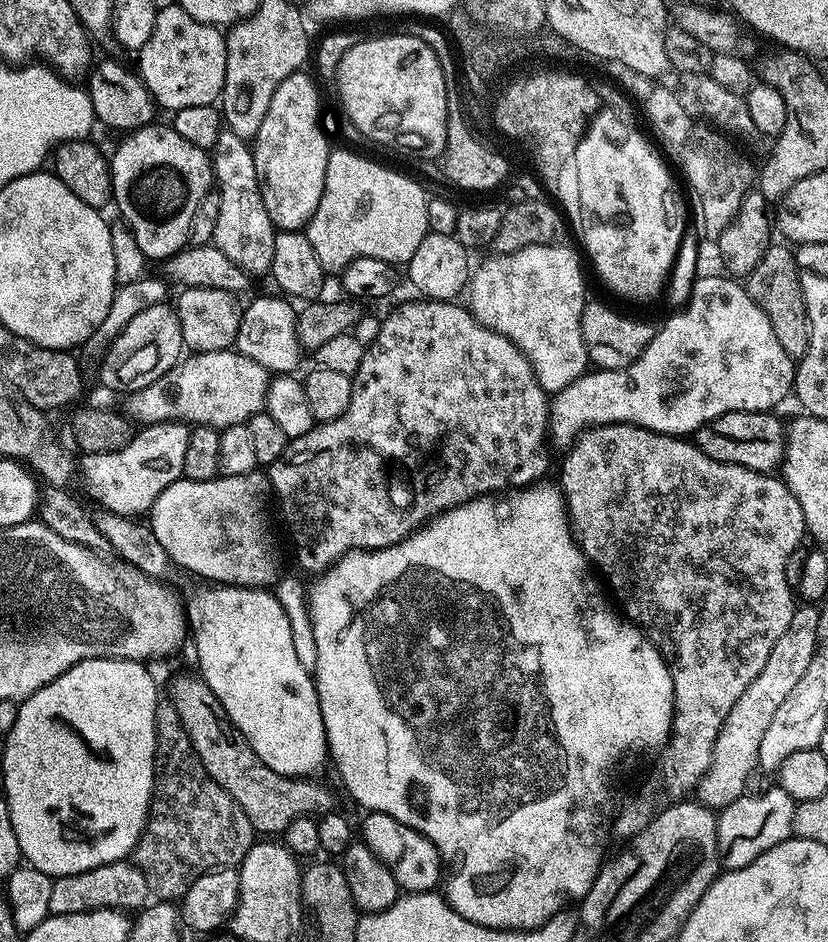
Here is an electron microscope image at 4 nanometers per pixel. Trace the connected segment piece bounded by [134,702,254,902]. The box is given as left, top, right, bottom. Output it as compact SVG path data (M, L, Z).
M170 702L156 705L156 778L152 785L152 802L148 805L148 820L144 823L142 834L134 849L136 869L146 878L148 891L153 897L164 902L176 902L199 876L214 872L218 868L231 868L239 865L244 855L252 849L254 829L250 818L206 774L206 766L198 758L186 730L182 727L182 718L178 718L178 710Z

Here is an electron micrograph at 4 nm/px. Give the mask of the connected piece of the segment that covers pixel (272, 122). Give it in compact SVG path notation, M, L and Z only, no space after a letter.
M301 70L290 74L274 90L266 118L262 118L262 126L258 126L258 134L250 144L262 202L266 202L273 225L286 232L303 229L318 210L330 151L320 125L320 92L306 73Z

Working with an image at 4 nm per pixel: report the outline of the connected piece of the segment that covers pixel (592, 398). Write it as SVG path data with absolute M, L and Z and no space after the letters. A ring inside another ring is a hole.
M724 274L718 277L695 279L688 303L675 314L677 316L670 317L661 328L657 327L653 331L652 341L648 343L646 350L637 360L630 362L630 366L626 366L622 370L585 371L583 376L570 382L570 386L566 386L561 392L557 392L551 397L546 423L546 432L550 440L552 436L553 442L558 447L568 450L585 432L593 428L601 428L603 424L636 424L639 428L649 428L650 431L660 432L664 436L684 438L695 433L696 429L703 424L707 424L710 420L717 420L719 416L727 412L772 412L787 396L790 396L796 383L797 361L791 353L784 349L782 342L778 342L778 337L774 334L774 326L770 326L770 318L766 318L766 314L754 302L754 298L748 296L747 287L739 279L729 278Z

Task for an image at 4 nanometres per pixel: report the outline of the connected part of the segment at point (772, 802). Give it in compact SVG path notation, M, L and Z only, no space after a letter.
M772 786L765 792L756 792L739 796L734 802L730 802L730 806L719 809L716 818L716 857L720 860L721 869L741 868L742 866L750 866L750 862L754 862L754 858L758 858L758 854L766 854L766 850L770 850L770 846L778 846L784 840L792 836L792 819L794 818L794 810L797 801L790 798L790 794L786 794L786 790L782 790L778 786Z

